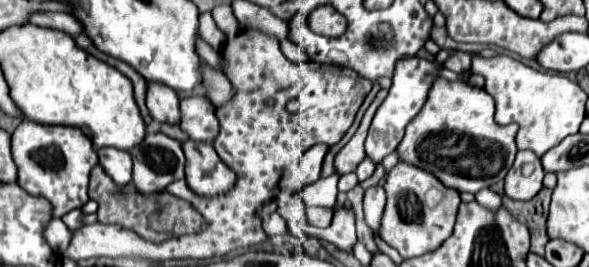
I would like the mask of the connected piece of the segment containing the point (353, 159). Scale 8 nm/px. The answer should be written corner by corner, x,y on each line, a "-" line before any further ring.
380,89
380,91
378,91
378,95
374,97
374,101
370,103
370,107
366,109
366,113
364,113
364,117
362,117
362,123
360,123
358,131
354,133
354,137
352,137
352,139
340,149
340,153
336,155
334,167
336,167
336,173
338,173
338,175
346,175
346,173
356,171
358,163
366,157
366,153
364,153
364,141
366,141
366,135
368,135
368,127
370,127
370,121
372,121
372,117
374,117
376,107
382,103
382,99
386,97
386,93
388,93
386,89

